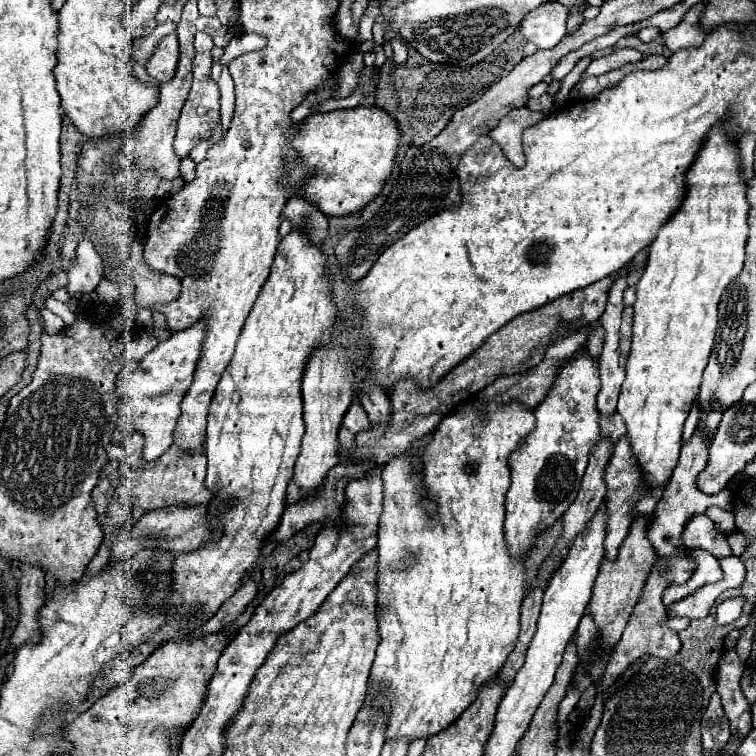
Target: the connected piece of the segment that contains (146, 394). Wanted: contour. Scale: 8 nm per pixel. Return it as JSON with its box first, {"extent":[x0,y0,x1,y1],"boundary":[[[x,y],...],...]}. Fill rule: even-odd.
{"extent":[118,319,208,461],"boundary":[[[200,319],[192,327],[174,331],[166,341],[160,341],[150,353],[144,355],[144,361],[138,363],[136,371],[128,377],[128,381],[120,381],[118,385],[120,403],[128,403],[128,407],[132,409],[136,431],[144,433],[146,437],[142,453],[146,461],[158,459],[174,443],[174,429],[180,417],[180,403],[188,387],[192,385],[206,333],[208,325],[204,319]]]}

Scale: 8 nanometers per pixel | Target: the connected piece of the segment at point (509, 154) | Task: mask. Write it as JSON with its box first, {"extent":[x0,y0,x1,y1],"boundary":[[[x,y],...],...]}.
{"extent":[490,107,555,167],"boundary":[[[528,107],[514,109],[500,121],[500,125],[490,133],[490,137],[500,145],[500,149],[504,151],[504,157],[508,161],[512,161],[516,167],[522,167],[524,161],[526,161],[524,159],[524,149],[522,149],[524,129],[540,123],[546,115],[550,115],[554,111],[555,109],[546,111],[546,113],[534,113]]]}

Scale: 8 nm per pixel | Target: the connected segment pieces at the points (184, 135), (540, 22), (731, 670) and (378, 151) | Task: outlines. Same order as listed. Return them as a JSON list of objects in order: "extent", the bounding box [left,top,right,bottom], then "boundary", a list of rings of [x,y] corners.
[{"extent":[174,33,220,159],"boundary":[[[196,33],[196,39],[194,39],[194,47],[196,47],[196,57],[194,57],[194,83],[192,83],[192,89],[190,89],[190,95],[184,103],[184,109],[182,109],[182,115],[178,119],[178,133],[176,133],[176,141],[174,141],[174,151],[176,155],[182,159],[182,157],[188,157],[188,153],[194,149],[194,145],[204,139],[204,137],[210,137],[212,129],[216,127],[218,123],[218,117],[220,117],[220,93],[218,93],[218,85],[210,79],[210,69],[212,69],[212,55],[210,55],[210,49],[212,49],[212,37],[206,35],[206,33]]]},{"extent":[520,1,568,49],"boundary":[[[550,1],[530,11],[520,31],[528,41],[536,43],[538,49],[552,49],[567,33],[567,18],[568,9],[558,1]]]},{"extent":[716,649,752,739],"boundary":[[[726,649],[716,671],[716,685],[718,685],[716,691],[722,697],[726,717],[730,719],[732,735],[740,739],[744,739],[752,729],[750,703],[746,701],[740,687],[742,673],[744,673],[744,663],[740,661],[738,653],[734,649]]]},{"extent":[284,105,400,215],"boundary":[[[358,105],[354,109],[338,109],[338,111],[330,111],[330,113],[318,113],[308,117],[300,127],[296,127],[298,135],[292,141],[292,147],[298,151],[300,155],[300,167],[294,169],[284,183],[288,183],[288,187],[292,189],[292,193],[298,193],[302,189],[306,189],[306,199],[312,201],[314,205],[320,205],[320,211],[324,215],[352,215],[358,213],[362,209],[366,209],[368,203],[372,203],[388,175],[392,175],[392,167],[394,167],[394,159],[398,153],[398,145],[400,145],[400,129],[396,119],[372,105]]]}]

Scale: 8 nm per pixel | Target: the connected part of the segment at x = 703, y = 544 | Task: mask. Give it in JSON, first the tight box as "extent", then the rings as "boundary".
{"extent":[682,513,732,557],"boundary":[[[704,513],[692,517],[692,521],[686,523],[682,533],[682,547],[700,547],[710,551],[714,557],[732,555],[726,537],[716,531],[716,525]]]}

